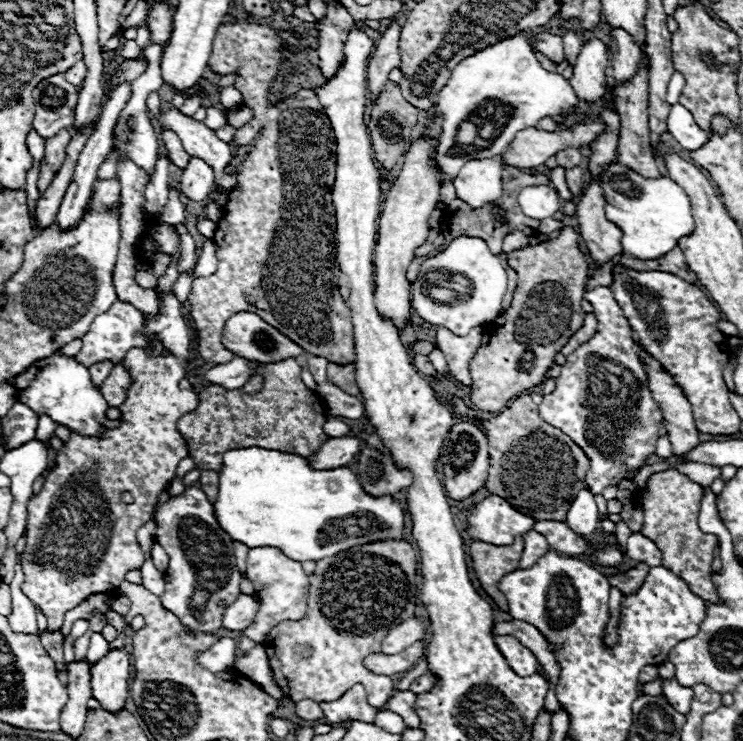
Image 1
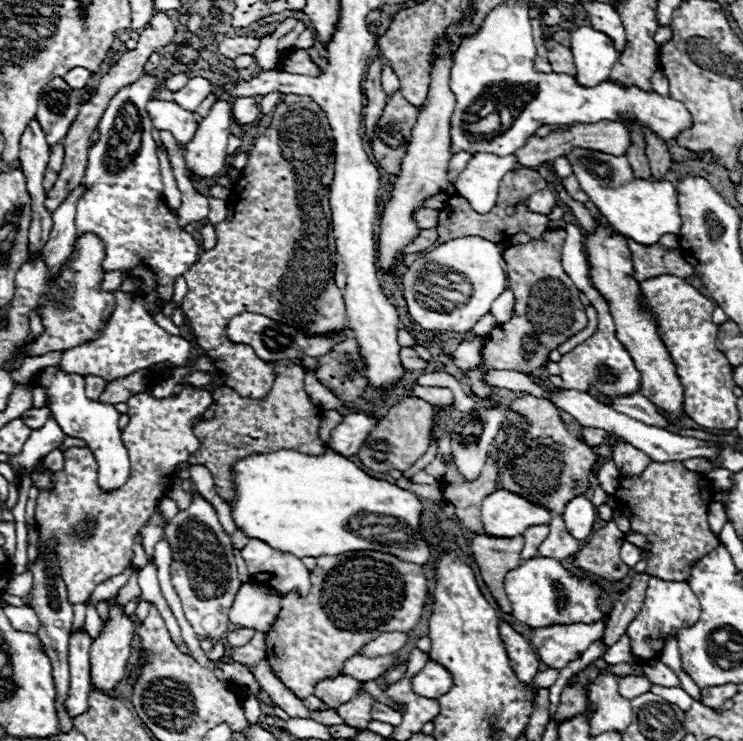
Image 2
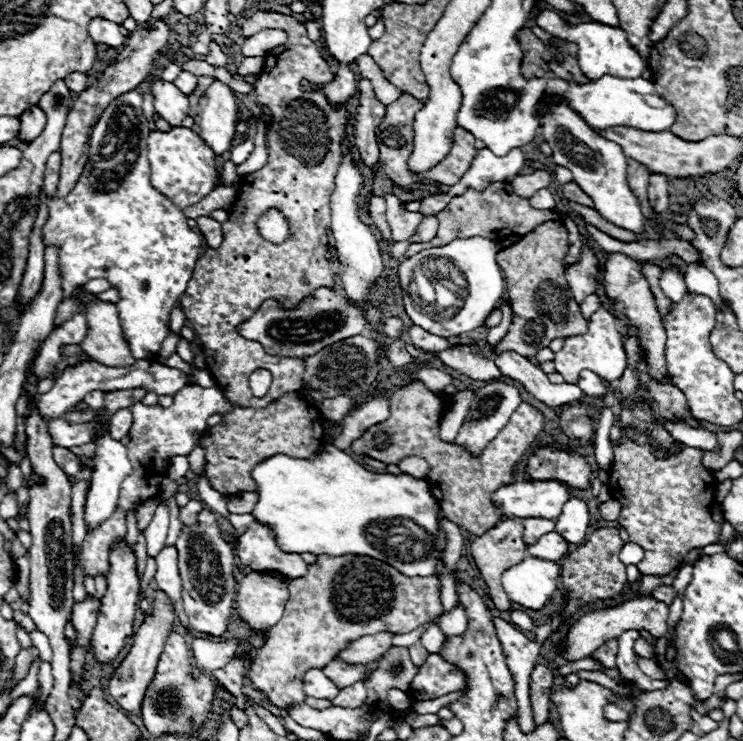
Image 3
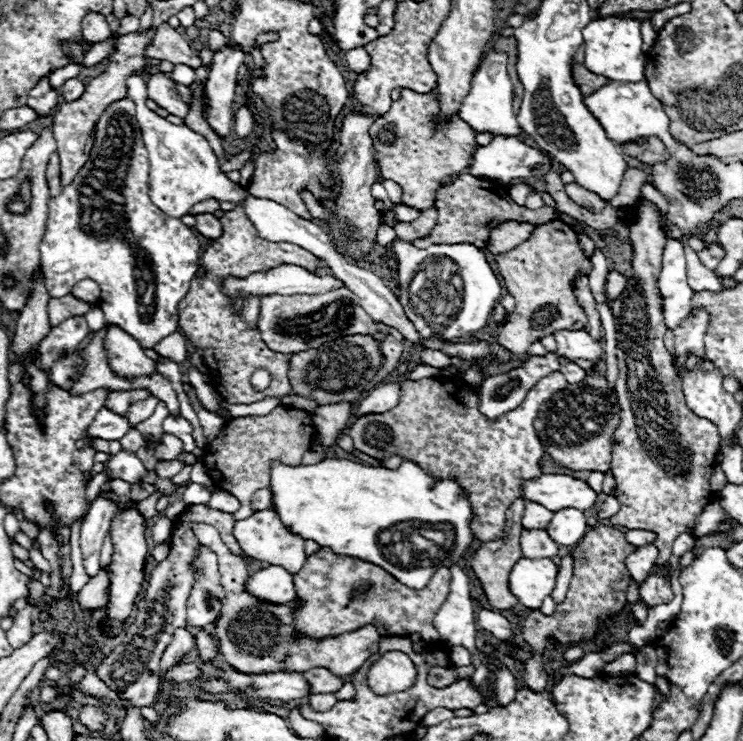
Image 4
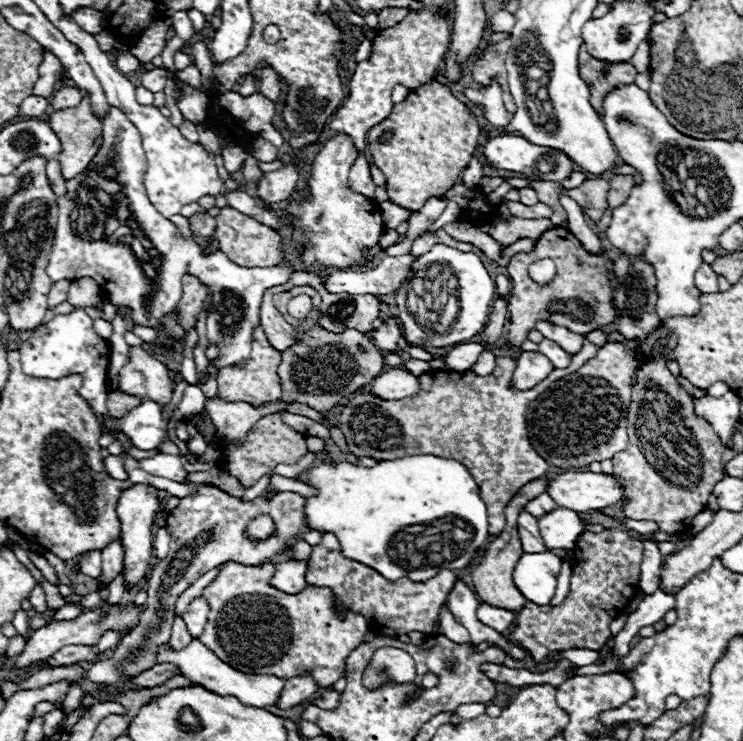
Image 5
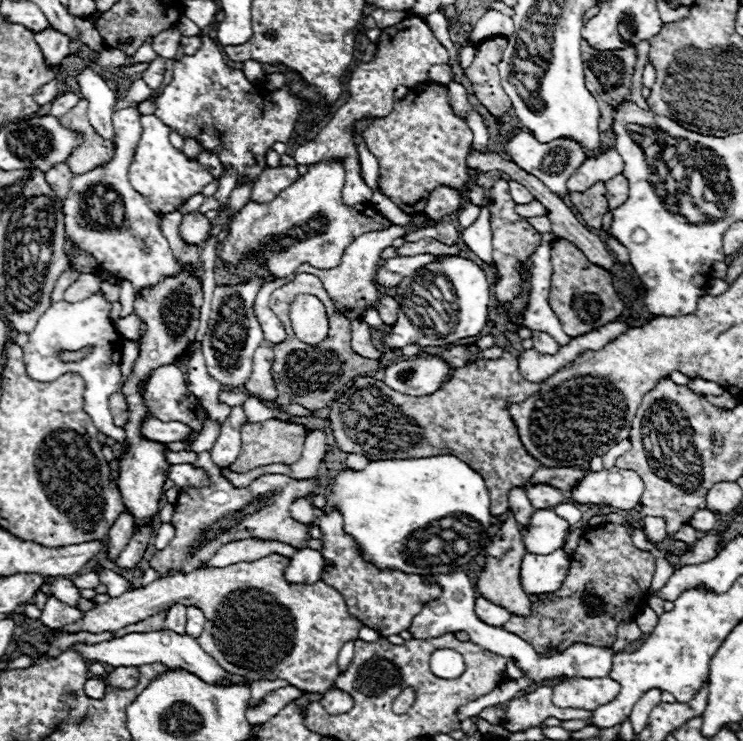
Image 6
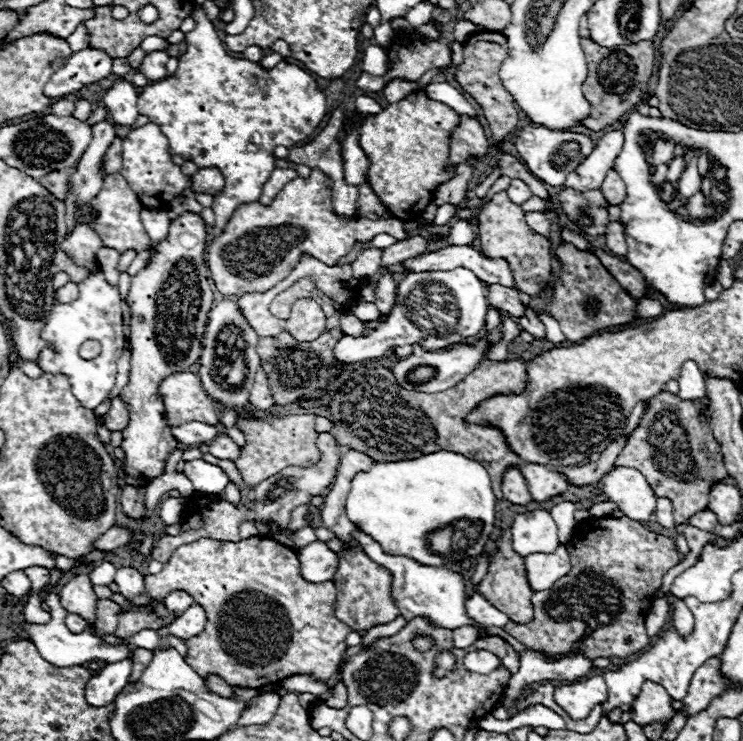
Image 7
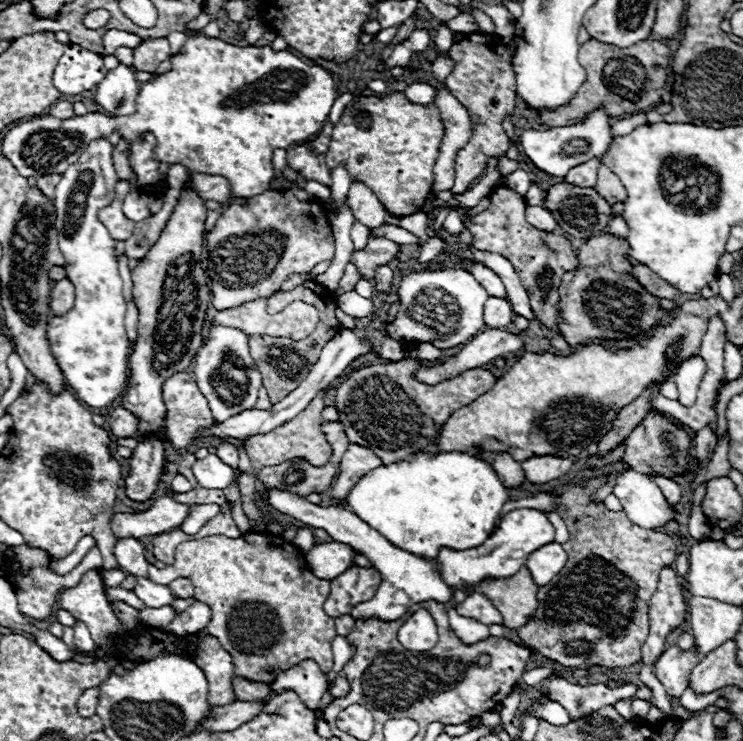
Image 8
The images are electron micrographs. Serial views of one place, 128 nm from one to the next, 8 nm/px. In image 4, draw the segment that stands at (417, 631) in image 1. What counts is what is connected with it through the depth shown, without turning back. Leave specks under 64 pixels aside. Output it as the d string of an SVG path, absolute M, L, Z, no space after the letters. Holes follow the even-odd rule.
M198 524L194 526L198 540L218 554L218 572L220 584L226 588L220 614L214 624L214 636L218 640L218 652L224 660L238 672L244 674L264 674L264 672L306 672L312 668L326 668L340 678L352 676L372 654L378 650L380 634L368 624L354 632L344 632L340 636L328 636L322 640L298 638L294 632L294 612L302 604L300 598L286 604L272 604L254 598L246 590L250 578L246 564L228 552L224 542L218 538L218 532L212 526Z

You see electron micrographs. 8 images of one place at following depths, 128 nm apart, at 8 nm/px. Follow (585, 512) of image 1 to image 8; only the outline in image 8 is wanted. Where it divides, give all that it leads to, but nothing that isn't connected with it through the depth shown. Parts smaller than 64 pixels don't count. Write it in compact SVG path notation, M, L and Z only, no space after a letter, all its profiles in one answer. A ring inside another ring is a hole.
M520 508L520 510L508 512L502 518L500 526L490 534L490 538L482 546L464 550L464 552L458 552L452 548L440 548L438 558L434 558L434 562L442 564L440 578L450 588L456 588L456 590L460 590L462 586L476 588L480 586L480 582L488 578L510 578L522 566L526 566L526 558L534 550L542 548L548 542L554 542L554 526L546 518L546 514L530 508Z

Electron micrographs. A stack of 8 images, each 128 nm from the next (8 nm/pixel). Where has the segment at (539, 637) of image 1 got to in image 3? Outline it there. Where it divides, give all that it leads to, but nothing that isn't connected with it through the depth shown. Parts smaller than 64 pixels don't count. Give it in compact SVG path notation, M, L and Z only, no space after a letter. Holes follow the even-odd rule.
M650 594L646 596L634 596L632 600L624 602L622 606L616 608L608 608L608 610L600 610L600 612L590 612L586 616L582 616L570 630L568 630L568 638L566 638L566 648L560 652L562 656L566 656L568 660L580 660L580 658L588 658L594 650L598 650L598 646L602 646L602 642L608 642L612 638L618 638L622 632L626 630L648 630L652 636L662 638L668 630L668 614L670 614L670 606L664 602L654 600Z

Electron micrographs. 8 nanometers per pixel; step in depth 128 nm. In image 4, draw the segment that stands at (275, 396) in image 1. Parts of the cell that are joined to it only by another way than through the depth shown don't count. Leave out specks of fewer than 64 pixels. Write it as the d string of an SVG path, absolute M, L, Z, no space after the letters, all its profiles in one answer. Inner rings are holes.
M278 406L266 416L242 416L226 422L218 438L206 444L202 462L206 464L210 478L220 490L234 494L242 504L238 512L234 512L236 521L254 512L250 506L252 494L270 484L272 462L280 460L286 466L298 466L302 454L310 450L314 434L316 428L308 412Z

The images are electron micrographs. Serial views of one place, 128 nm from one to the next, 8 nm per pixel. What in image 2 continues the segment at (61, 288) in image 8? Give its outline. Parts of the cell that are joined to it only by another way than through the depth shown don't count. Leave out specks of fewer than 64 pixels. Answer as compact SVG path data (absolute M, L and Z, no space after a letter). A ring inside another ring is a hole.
M108 272L108 274L104 276L104 280L102 280L102 290L114 292L120 282L122 282L122 274L118 274L118 272Z

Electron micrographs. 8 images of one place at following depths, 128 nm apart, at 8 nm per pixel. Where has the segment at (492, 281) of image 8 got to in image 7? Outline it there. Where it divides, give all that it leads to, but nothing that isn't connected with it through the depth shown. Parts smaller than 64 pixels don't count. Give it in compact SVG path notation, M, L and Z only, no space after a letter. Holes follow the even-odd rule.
M490 284L488 286L488 302L490 302L490 306L496 306L496 308L508 312L514 318L520 318L524 314L524 306L520 304L518 292L514 292L512 288L506 288L500 284Z

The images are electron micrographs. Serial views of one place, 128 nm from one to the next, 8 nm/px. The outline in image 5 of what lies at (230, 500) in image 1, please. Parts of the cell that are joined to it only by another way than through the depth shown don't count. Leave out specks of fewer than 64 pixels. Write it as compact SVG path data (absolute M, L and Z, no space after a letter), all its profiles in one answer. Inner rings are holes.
M404 456L404 458L396 458L396 460L382 460L372 468L350 464L350 462L342 462L342 464L334 464L334 466L322 464L322 466L310 468L308 484L320 490L318 496L306 498L304 514L308 518L308 526L318 532L332 530L336 534L342 554L346 554L346 558L374 568L388 580L398 580L404 576L408 576L412 580L428 580L440 572L440 568L408 570L408 568L402 568L394 558L390 558L390 554L388 554L390 540L396 536L396 532L400 532L406 526L430 524L444 516L458 516L458 518L466 520L470 526L476 526L476 550L488 538L488 516L486 516L486 504L480 498L480 488L476 484L474 476L468 472L468 468L458 460L440 458L440 456Z

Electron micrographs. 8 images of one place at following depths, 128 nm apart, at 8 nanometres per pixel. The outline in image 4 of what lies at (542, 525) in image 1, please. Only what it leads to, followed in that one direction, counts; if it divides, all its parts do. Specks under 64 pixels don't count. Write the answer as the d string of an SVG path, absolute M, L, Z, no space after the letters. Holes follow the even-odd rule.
M522 530L520 534L522 556L526 558L554 558L558 554L558 544L546 534L546 530Z

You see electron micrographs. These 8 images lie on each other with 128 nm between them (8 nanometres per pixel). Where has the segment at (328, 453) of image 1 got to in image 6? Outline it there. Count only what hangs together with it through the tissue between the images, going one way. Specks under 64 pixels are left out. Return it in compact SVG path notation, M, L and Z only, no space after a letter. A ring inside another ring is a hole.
M420 352L412 360L402 360L384 370L384 382L408 396L424 396L442 388L454 368L436 354Z

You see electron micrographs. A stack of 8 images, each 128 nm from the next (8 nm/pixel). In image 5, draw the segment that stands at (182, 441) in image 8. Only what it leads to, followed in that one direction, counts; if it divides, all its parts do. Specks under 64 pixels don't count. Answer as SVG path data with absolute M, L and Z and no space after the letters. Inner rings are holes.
M140 346L130 348L130 360L118 374L120 390L140 400L152 400L162 408L172 400L174 384L168 366L154 360ZM186 424L186 430L188 430L188 434L190 434L190 440L188 440L188 450L190 450L190 452L194 452L196 456L204 454L204 450L208 448L208 444L204 442L202 434L200 434L200 432L198 432L192 424Z

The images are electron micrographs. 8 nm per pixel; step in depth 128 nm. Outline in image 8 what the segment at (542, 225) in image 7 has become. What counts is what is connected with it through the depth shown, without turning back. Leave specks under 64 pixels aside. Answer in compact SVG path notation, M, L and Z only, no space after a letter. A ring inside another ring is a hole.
M528 206L526 208L526 220L536 226L538 230L546 230L546 232L552 232L558 228L558 224L552 220L550 212L544 208L544 206Z

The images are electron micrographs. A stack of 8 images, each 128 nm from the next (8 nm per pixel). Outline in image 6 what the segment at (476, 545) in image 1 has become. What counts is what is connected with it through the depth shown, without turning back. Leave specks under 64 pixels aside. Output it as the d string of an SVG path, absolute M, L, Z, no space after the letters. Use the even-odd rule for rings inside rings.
M540 466L534 476L530 478L530 484L534 482L550 482L552 486L558 486L562 492L570 492L578 482L590 474L590 470L580 470L580 468L544 468ZM506 512L506 520L500 526L500 532L488 544L488 560L486 560L484 572L480 572L476 588L482 598L490 598L490 602L504 606L504 610L510 610L510 614L516 614L516 616L530 614L530 600L520 584L520 564L524 554L526 550L522 548L522 540L520 540L520 526L514 520L514 514Z

